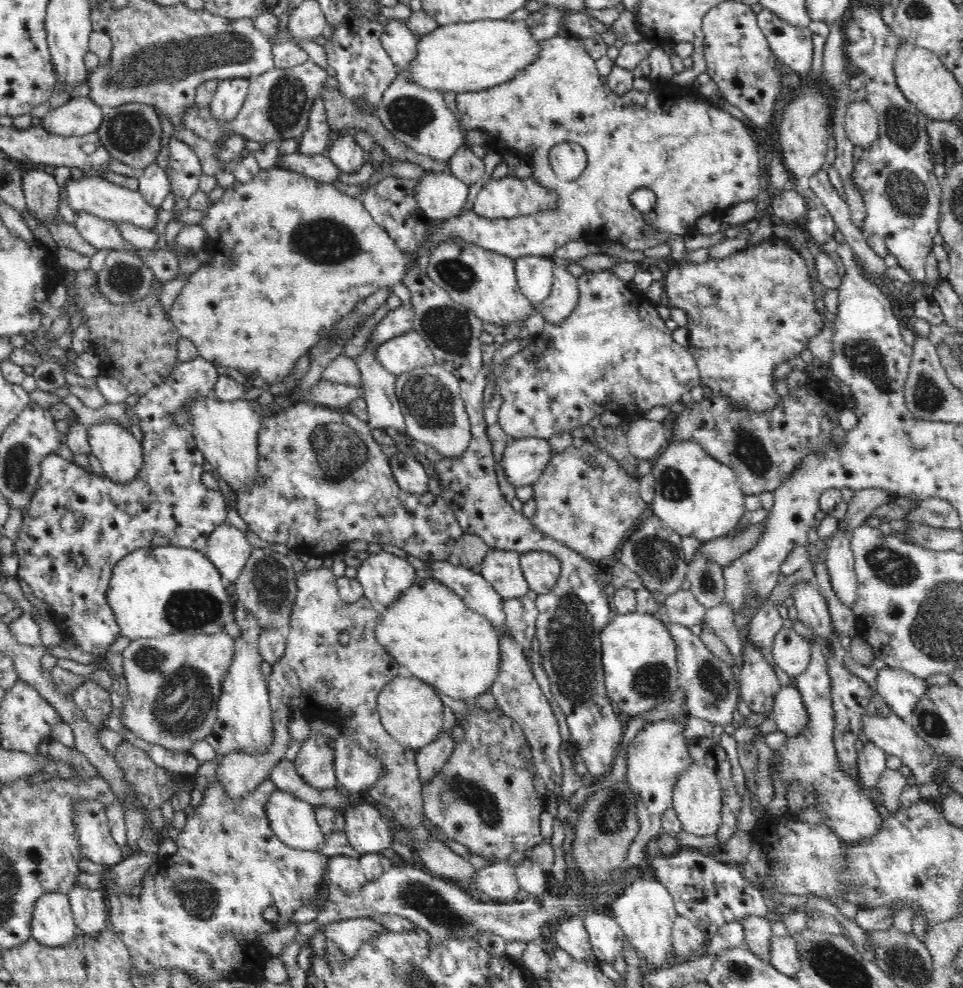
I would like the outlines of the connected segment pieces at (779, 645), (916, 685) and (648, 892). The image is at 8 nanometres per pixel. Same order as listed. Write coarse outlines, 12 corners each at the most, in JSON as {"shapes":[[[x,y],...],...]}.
{"shapes":[[[782,628],[770,651],[789,677],[811,662],[811,642],[793,628]],[[887,666],[879,694],[898,717],[911,721],[926,694],[926,679]],[[644,873],[609,909],[657,970],[672,956],[677,910],[668,887]]]}

